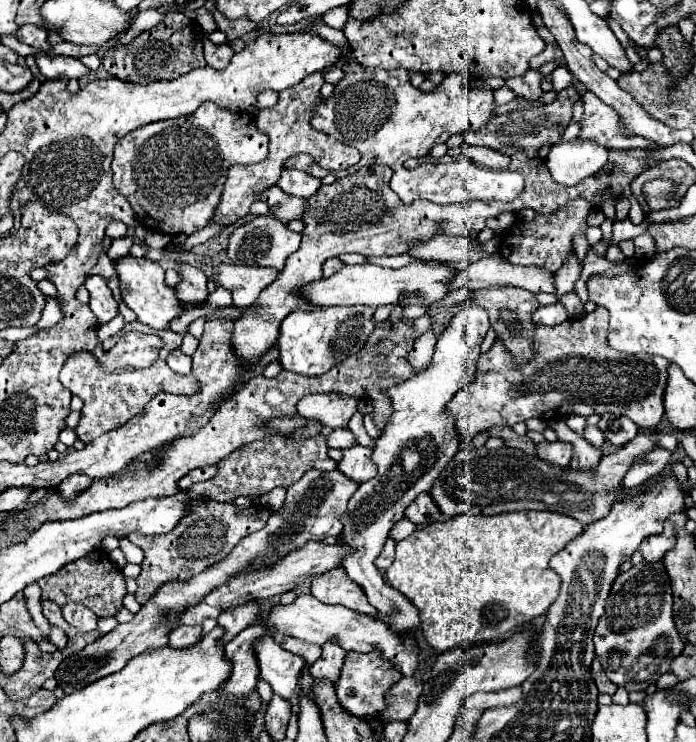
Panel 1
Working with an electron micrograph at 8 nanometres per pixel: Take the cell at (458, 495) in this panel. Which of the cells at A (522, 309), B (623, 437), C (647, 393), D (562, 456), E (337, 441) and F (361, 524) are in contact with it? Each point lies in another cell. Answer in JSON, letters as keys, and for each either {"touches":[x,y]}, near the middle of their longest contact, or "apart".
{"A":"apart","B":{"touches":[631,439]},"C":{"touches":[648,429]},"D":{"touches":[552,463]},"E":"apart","F":{"touches":[443,469]}}

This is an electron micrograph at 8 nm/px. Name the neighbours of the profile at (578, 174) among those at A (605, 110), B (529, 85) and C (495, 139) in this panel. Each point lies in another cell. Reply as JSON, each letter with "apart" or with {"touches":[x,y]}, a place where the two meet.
{"A":{"touches":[594,141]},"B":"apart","C":{"touches":[549,148]}}

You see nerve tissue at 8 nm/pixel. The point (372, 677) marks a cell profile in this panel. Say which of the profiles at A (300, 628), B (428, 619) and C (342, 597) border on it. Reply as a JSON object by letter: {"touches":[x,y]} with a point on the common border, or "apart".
{"A":{"touches":[381,656]},"B":"apart","C":"apart"}

